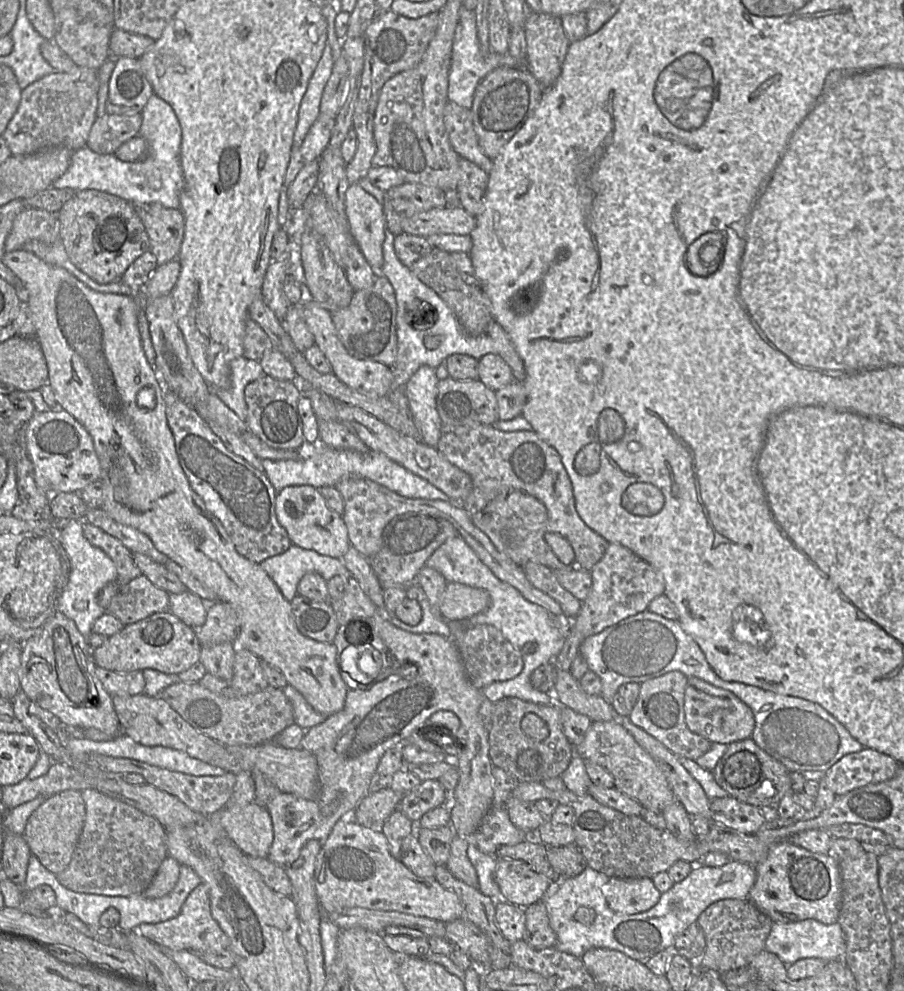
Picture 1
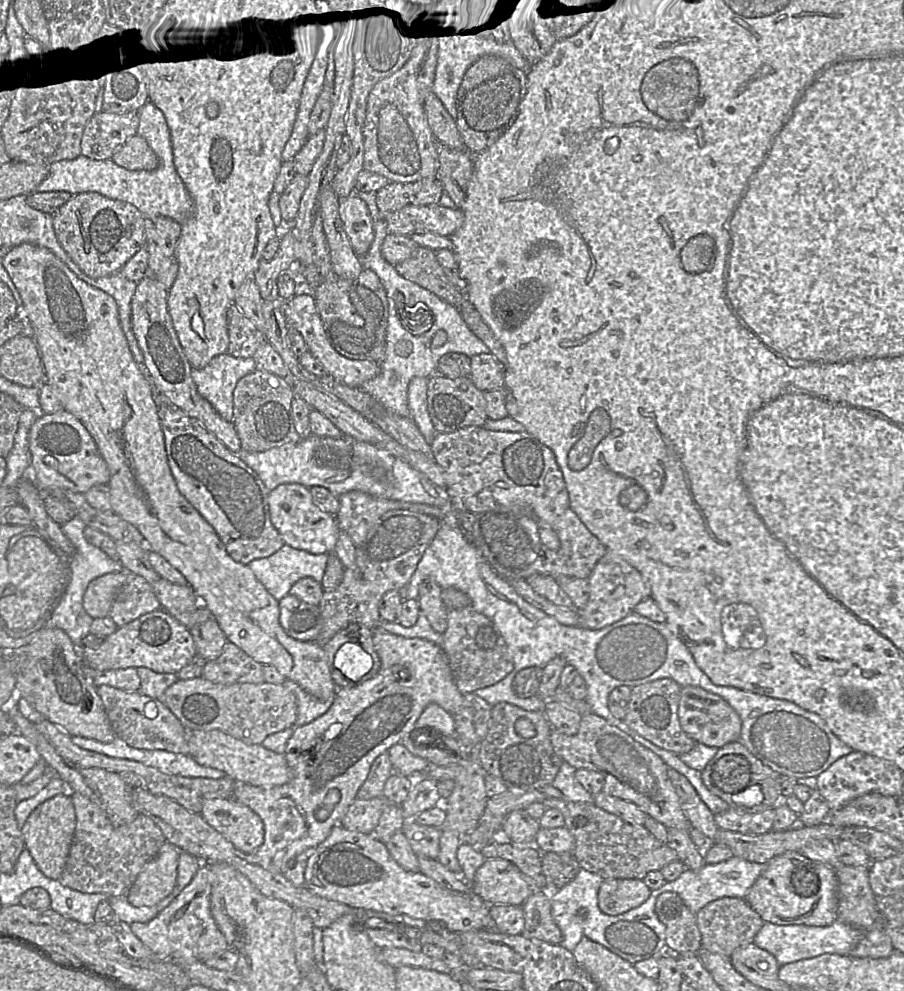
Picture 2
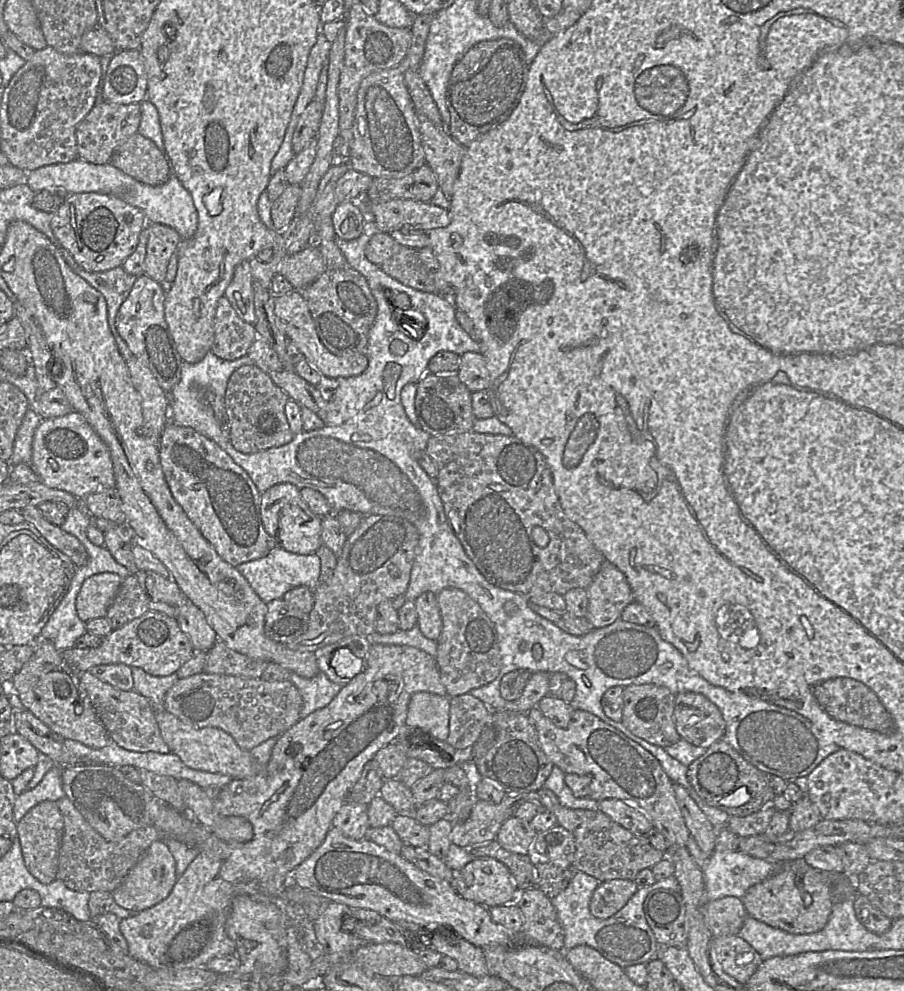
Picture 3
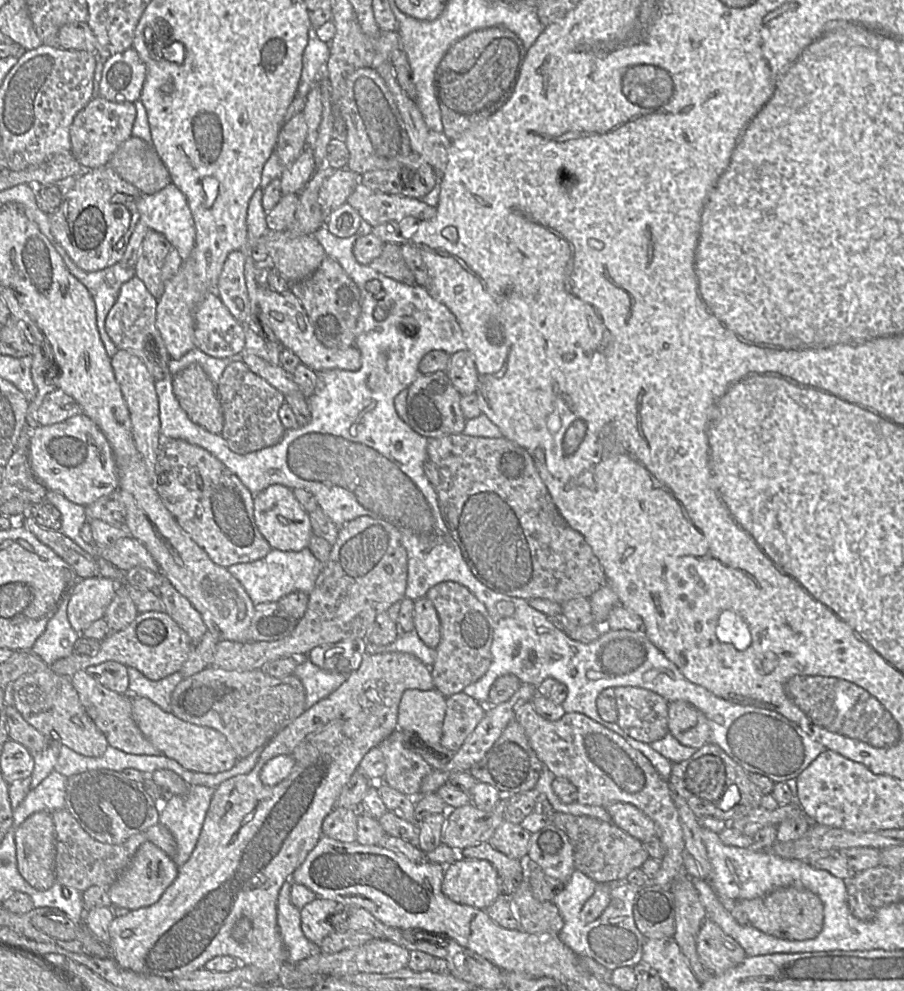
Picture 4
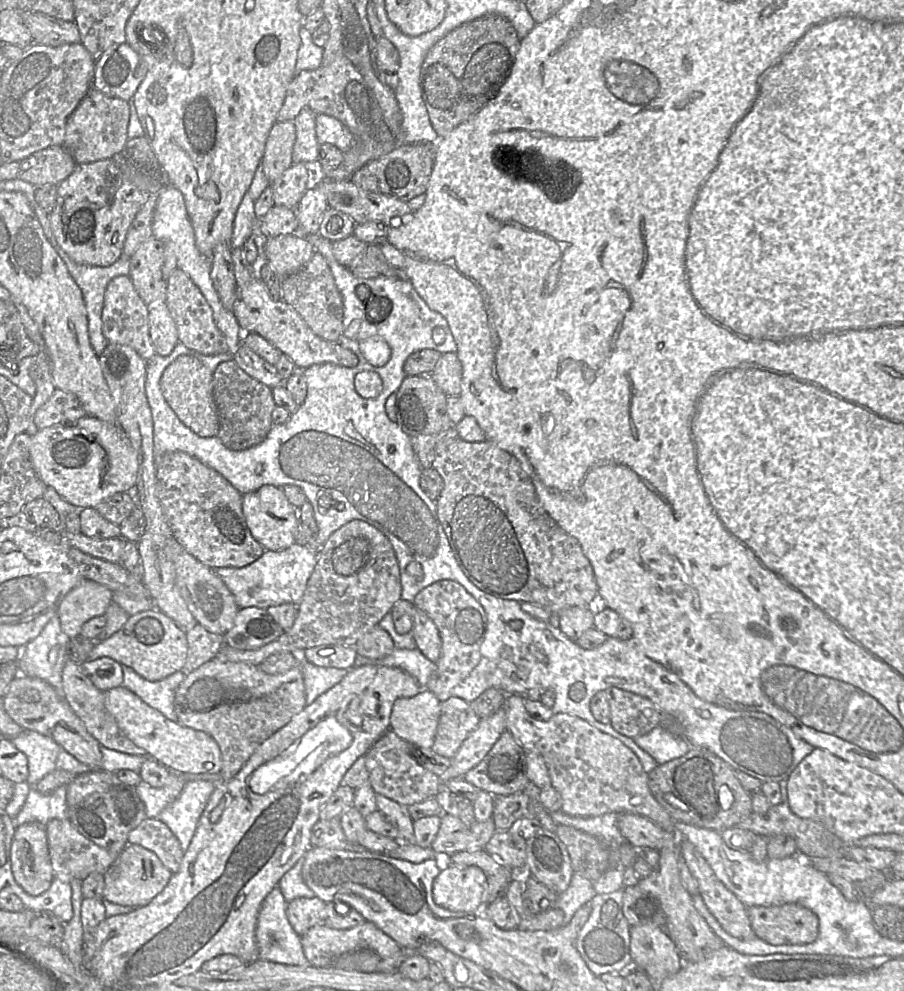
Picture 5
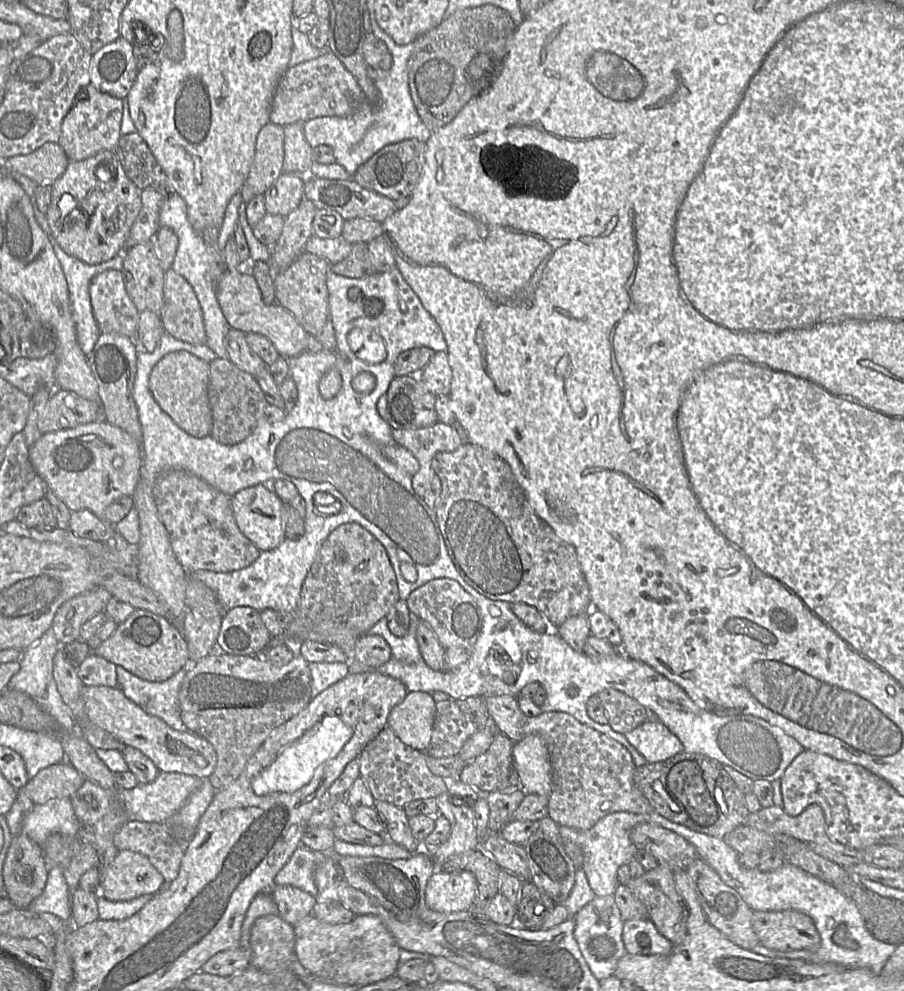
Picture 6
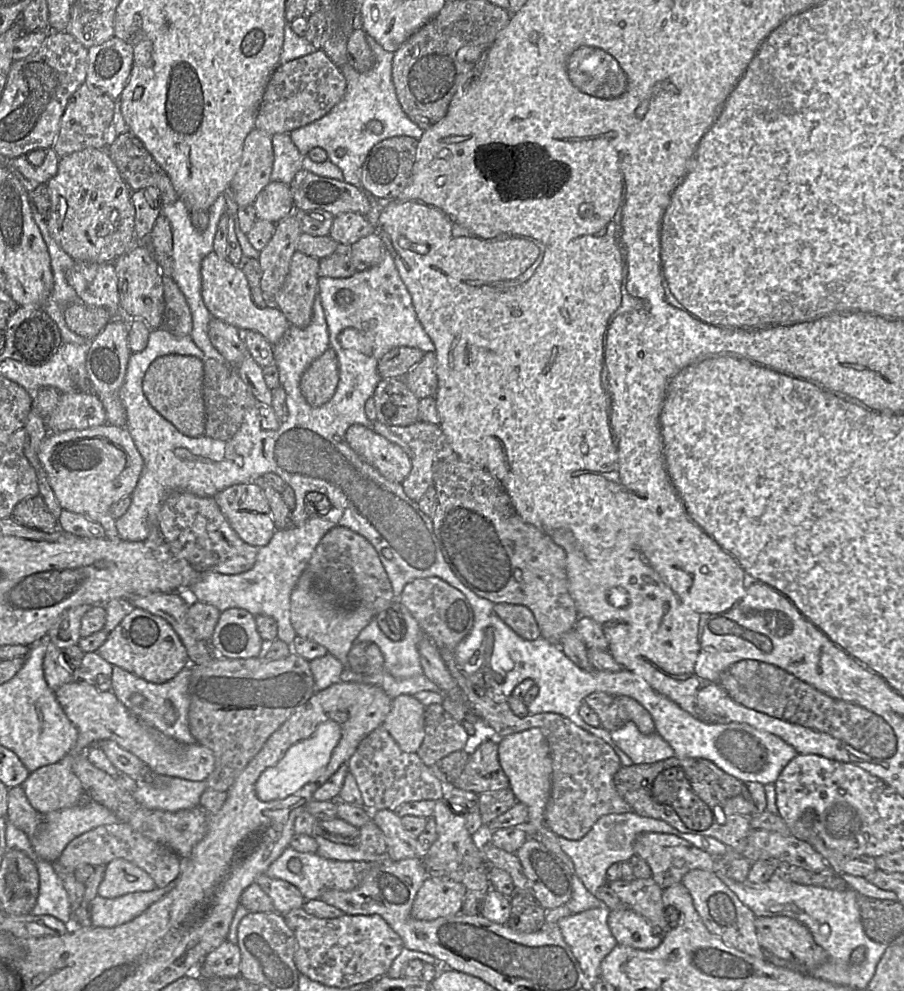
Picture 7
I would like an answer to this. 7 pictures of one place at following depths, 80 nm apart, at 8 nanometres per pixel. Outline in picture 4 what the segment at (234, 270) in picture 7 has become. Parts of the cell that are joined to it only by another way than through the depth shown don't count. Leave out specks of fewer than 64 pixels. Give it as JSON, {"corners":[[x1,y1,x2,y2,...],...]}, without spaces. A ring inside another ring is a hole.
{"corners":[[269,287,261,289,258,292,258,304,281,347,296,354,300,363,315,372,330,369,356,371,361,367,361,353,355,346,346,349,334,349,326,347,319,341,304,307,291,291,277,293]]}

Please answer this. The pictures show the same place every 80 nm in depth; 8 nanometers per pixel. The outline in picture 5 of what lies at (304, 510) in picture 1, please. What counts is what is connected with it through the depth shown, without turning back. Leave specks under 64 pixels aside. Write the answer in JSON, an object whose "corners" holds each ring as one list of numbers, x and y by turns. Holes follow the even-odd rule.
{"corners":[[265,485,243,495,242,510,252,536,265,550,284,550,296,543,295,533,300,522,298,508,289,502,281,487]]}

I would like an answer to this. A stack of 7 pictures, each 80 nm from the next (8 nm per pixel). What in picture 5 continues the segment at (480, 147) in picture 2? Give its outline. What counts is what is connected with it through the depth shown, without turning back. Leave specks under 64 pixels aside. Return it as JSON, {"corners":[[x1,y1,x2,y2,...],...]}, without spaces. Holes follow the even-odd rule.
{"corners":[[488,14,461,24,429,50,421,66,420,85,431,124,440,137,469,120,497,94,511,72,520,40,507,18]]}

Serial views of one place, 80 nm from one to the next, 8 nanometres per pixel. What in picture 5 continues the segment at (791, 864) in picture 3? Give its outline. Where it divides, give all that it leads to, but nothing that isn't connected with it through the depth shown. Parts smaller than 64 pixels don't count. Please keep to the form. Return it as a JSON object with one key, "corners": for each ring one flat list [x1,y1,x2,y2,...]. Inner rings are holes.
{"corners":[[801,905,750,906,747,912,755,935,769,944,808,944,818,937,817,915]]}

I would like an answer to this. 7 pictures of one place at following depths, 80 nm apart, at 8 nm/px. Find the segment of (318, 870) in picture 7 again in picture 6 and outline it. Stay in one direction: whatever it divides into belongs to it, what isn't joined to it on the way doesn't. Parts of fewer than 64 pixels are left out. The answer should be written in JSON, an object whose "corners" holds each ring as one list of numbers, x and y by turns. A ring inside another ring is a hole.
{"corners":[[300,845,275,876,275,884,294,886,312,896,318,896,314,874,326,858,326,852,313,851]]}

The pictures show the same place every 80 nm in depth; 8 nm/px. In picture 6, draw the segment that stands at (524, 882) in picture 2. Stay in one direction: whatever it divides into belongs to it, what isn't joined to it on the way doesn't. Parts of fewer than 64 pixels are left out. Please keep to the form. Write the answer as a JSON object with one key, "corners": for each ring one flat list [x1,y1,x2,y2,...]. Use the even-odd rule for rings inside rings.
{"corners":[[437,870,427,882,425,902,441,913,470,911,477,895,477,881,469,871]]}

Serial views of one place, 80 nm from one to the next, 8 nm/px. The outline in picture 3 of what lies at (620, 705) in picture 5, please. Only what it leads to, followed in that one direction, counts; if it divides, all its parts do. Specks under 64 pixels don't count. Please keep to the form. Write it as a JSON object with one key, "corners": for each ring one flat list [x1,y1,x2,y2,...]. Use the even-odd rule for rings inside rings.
{"corners":[[655,684,629,685,623,691,623,715,621,722,636,736,647,742,666,748,682,738,676,730,674,702,676,695,668,688]]}

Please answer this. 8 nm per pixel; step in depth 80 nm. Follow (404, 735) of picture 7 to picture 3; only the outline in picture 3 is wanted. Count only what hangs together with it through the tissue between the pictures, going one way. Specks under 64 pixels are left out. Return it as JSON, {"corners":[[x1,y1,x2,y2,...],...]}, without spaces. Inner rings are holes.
{"corners":[[418,692,411,697,406,726,423,732,422,736,416,735,414,745,418,744,417,741,423,741,427,745,434,743,433,740,446,741,449,735,449,720,450,698,447,695]]}

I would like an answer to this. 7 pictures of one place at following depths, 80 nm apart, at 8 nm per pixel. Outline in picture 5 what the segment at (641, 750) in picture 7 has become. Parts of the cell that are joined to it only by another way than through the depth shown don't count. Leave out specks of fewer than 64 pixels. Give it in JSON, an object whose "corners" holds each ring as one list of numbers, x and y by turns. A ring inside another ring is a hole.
{"corners":[[662,724,649,733,634,738,634,741,659,765,684,756,692,748,683,737,675,735]]}

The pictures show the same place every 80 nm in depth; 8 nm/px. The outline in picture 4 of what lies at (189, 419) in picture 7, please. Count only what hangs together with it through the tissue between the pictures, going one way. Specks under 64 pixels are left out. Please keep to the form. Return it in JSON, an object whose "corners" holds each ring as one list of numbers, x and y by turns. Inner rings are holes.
{"corners":[[196,363,171,375,173,393,188,418,210,433,220,434,224,416,216,385]]}

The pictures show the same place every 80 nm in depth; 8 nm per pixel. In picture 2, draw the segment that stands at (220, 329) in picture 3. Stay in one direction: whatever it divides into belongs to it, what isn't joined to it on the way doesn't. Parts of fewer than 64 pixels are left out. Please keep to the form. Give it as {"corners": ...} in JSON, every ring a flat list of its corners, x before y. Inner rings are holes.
{"corners":[[235,304,227,310,229,345,226,354,236,358,253,357,265,342,264,334,257,329]]}

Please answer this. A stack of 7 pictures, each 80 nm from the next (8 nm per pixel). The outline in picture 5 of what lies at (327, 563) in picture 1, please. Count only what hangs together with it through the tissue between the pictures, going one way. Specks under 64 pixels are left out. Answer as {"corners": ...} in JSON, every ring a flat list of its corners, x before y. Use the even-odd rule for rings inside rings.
{"corners":[[295,543,284,550,265,550,258,560,242,568,225,567,213,570,231,591,240,609,253,606,268,609,283,603,300,603,319,554,319,551]]}

